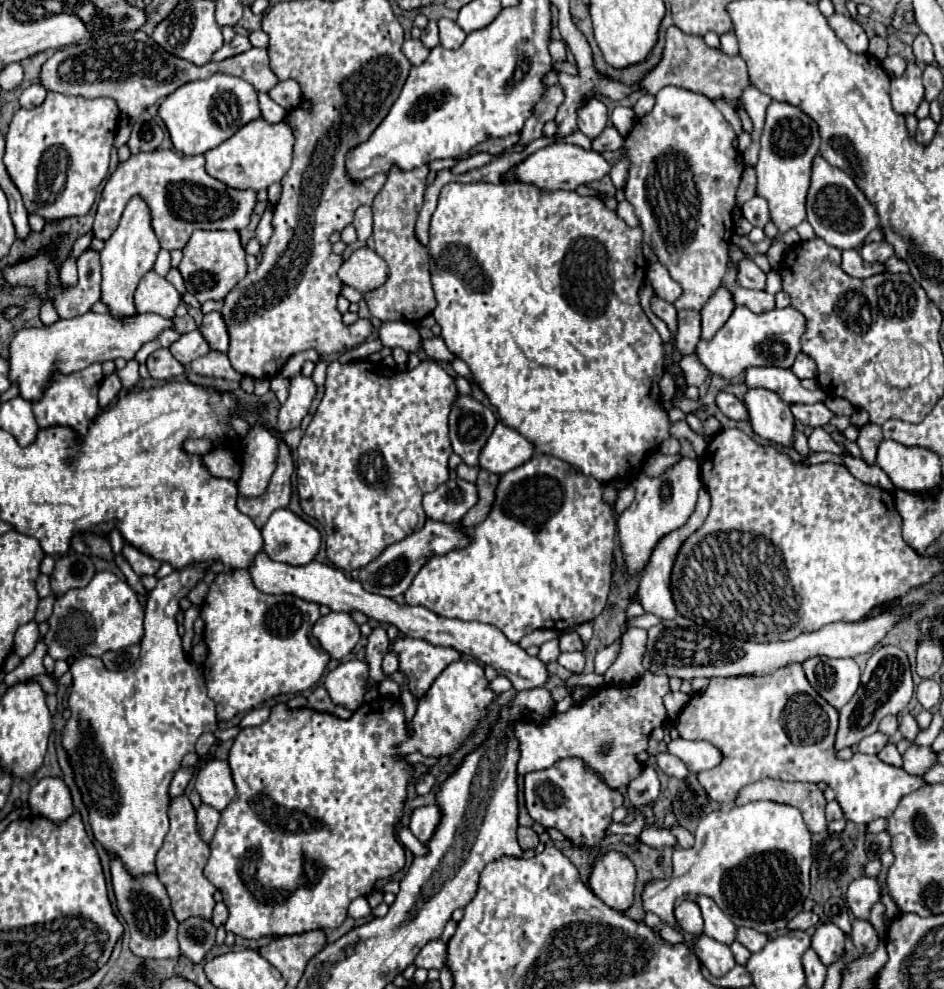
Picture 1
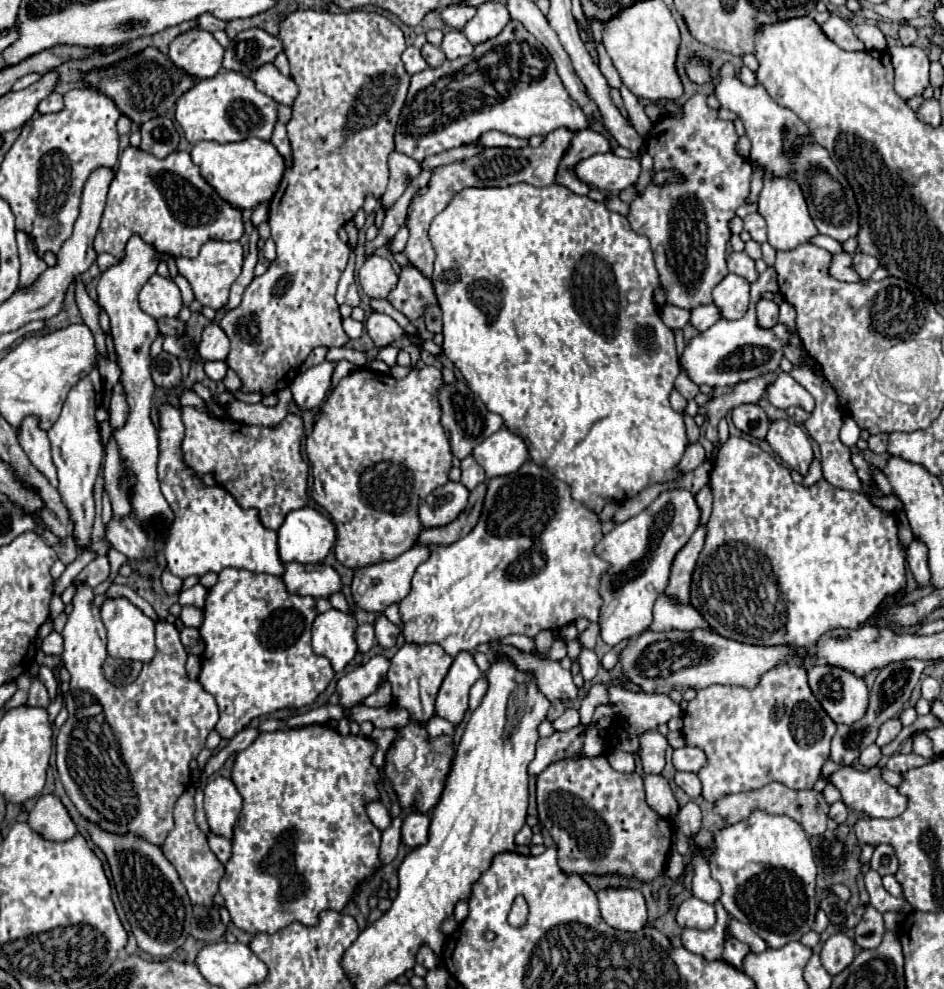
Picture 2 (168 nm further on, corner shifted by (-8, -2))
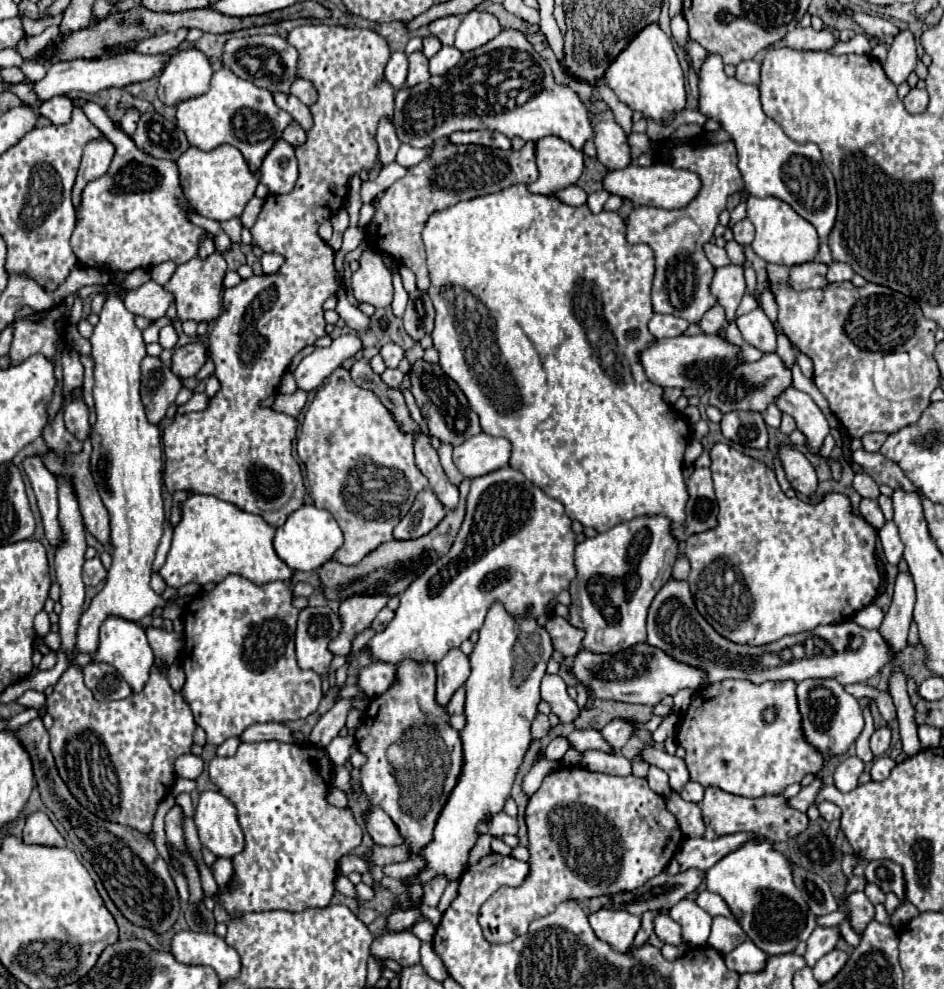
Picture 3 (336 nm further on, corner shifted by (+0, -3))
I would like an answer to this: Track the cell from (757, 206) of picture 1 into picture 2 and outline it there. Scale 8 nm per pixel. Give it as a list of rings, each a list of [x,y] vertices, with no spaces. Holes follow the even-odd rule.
[[[758,212],[748,214],[746,218],[742,218],[742,222],[744,222],[744,230],[752,236],[752,240],[756,240],[758,244],[766,242],[766,222]]]

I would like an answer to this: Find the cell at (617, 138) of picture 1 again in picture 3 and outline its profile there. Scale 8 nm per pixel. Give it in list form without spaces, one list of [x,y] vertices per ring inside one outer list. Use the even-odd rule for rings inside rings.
[[[544,137],[538,139],[536,143],[536,163],[538,163],[538,171],[540,177],[528,185],[528,189],[532,193],[540,193],[540,195],[552,195],[554,191],[566,189],[570,185],[574,185],[582,171],[584,171],[584,151],[576,151],[570,143],[564,143],[564,139],[556,139],[556,137]]]

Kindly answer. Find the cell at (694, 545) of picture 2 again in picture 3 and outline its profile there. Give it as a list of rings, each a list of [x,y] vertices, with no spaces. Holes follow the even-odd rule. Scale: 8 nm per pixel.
[[[682,555],[682,557],[678,557],[678,561],[674,563],[672,579],[686,579],[688,573],[690,573],[690,563],[688,563],[688,557]]]

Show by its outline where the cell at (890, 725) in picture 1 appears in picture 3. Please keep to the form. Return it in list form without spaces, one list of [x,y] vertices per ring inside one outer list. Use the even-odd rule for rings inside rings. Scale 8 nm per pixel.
[[[878,727],[874,731],[874,735],[870,737],[870,747],[872,747],[872,753],[878,757],[882,755],[888,747],[890,747],[890,727]]]

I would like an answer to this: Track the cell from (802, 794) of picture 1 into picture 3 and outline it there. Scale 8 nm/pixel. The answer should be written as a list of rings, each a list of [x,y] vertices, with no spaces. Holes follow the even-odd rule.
[[[708,787],[700,803],[700,809],[708,825],[716,831],[716,835],[746,831],[758,837],[766,837],[772,843],[782,843],[800,835],[800,831],[806,831],[810,823],[808,815],[802,811],[796,811],[794,807],[788,807],[788,799],[782,795],[762,795],[756,799],[748,799],[748,797],[740,797],[740,795],[732,795],[732,793]]]

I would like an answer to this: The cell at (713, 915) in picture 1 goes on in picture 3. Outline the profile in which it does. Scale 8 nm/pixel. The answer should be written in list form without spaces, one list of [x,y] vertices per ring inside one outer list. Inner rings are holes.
[[[746,939],[742,945],[738,945],[734,951],[730,951],[728,955],[724,955],[726,967],[730,971],[736,973],[752,973],[752,971],[760,971],[764,969],[768,955],[764,951],[760,951],[750,939]]]

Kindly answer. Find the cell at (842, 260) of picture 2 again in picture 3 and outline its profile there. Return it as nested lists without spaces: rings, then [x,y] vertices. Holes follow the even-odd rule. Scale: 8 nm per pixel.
[[[812,261],[812,263],[800,263],[800,267],[792,267],[790,271],[790,285],[794,289],[822,289],[828,285],[824,279],[828,271],[826,263]]]

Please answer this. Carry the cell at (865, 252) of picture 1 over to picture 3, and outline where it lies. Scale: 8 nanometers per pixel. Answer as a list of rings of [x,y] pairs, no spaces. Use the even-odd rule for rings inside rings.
[[[832,263],[828,267],[828,273],[826,273],[826,279],[830,283],[852,281],[852,277],[854,277],[854,271],[852,271],[852,267],[848,267],[848,263]]]

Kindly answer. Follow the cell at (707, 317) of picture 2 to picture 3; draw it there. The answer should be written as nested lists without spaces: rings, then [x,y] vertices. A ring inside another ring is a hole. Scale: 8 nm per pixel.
[[[718,303],[712,307],[712,309],[708,309],[706,313],[704,313],[704,317],[700,319],[700,329],[704,331],[704,333],[716,333],[716,331],[720,331],[724,325],[726,325],[726,317],[724,317],[724,307],[720,307]]]

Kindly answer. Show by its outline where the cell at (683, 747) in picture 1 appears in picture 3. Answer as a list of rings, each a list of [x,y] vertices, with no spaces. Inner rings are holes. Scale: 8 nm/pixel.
[[[646,745],[644,749],[642,749],[642,759],[646,761],[646,763],[650,763],[650,765],[656,765],[656,767],[660,767],[660,769],[664,769],[666,773],[668,773],[668,777],[670,777],[670,787],[676,791],[676,793],[680,793],[680,789],[688,783],[688,767],[686,767],[686,763],[684,763],[684,759],[680,759],[680,757],[676,757],[676,755],[670,755],[670,753],[666,753],[666,751],[658,751],[658,749],[654,749],[654,747],[650,747],[650,745]]]

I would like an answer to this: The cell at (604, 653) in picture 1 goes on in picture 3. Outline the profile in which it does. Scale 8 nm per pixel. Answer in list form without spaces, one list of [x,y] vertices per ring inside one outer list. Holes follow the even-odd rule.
[[[556,735],[556,737],[552,737],[552,741],[548,743],[544,757],[546,757],[546,759],[560,761],[566,751],[568,751],[568,739],[566,739],[564,735]]]

